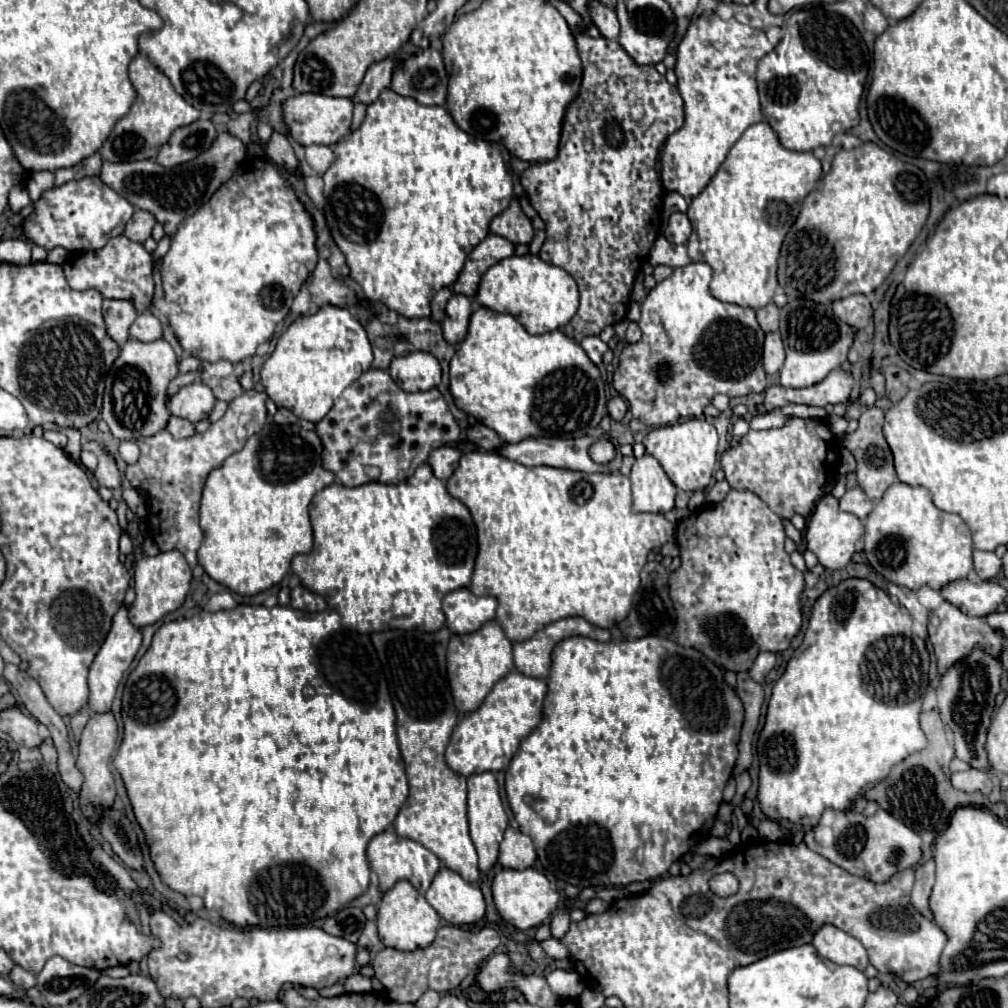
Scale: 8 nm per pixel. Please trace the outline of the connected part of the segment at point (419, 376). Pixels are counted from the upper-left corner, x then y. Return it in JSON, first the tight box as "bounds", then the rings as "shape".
{"bounds":[388,351,440,393],"shape":[[[414,351],[404,357],[394,357],[388,371],[398,387],[408,393],[426,391],[440,385],[440,365],[432,353]]]}

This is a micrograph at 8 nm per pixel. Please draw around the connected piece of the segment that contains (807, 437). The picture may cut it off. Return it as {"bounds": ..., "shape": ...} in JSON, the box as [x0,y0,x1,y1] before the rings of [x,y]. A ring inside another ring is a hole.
{"bounds":[720,417,838,519],"shape":[[[790,417],[778,429],[748,431],[738,447],[722,453],[720,465],[732,489],[756,493],[780,519],[792,519],[796,513],[808,517],[838,465],[838,439],[820,419]]]}

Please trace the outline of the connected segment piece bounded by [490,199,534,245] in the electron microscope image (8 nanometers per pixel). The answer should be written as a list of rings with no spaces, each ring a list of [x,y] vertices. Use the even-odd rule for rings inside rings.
[[[514,199],[506,211],[502,211],[498,217],[490,223],[490,233],[496,233],[500,237],[506,237],[514,245],[518,243],[530,243],[534,237],[534,229],[530,219],[524,215],[520,203]]]

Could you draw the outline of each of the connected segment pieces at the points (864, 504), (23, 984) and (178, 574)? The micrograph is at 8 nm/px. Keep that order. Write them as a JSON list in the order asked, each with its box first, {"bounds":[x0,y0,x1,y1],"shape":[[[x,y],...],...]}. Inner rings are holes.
[{"bounds":[840,487,874,519],"shape":[[[862,487],[848,489],[844,493],[844,497],[840,499],[840,509],[848,511],[848,513],[854,513],[860,519],[866,519],[870,515],[872,507],[874,507],[874,503],[866,497],[866,493],[862,491]]]},{"bounds":[8,965,36,991],"shape":[[[14,965],[14,969],[10,971],[8,977],[16,985],[16,989],[20,989],[20,991],[26,991],[26,989],[36,985],[36,977],[32,973],[28,973],[26,969],[22,969],[20,965]]]},{"bounds":[130,551,192,627],"shape":[[[168,551],[168,553],[158,553],[154,557],[142,557],[136,563],[134,579],[136,579],[134,585],[136,601],[130,607],[130,621],[136,627],[144,627],[160,621],[166,613],[176,611],[184,603],[192,581],[192,569],[180,551]]]}]

